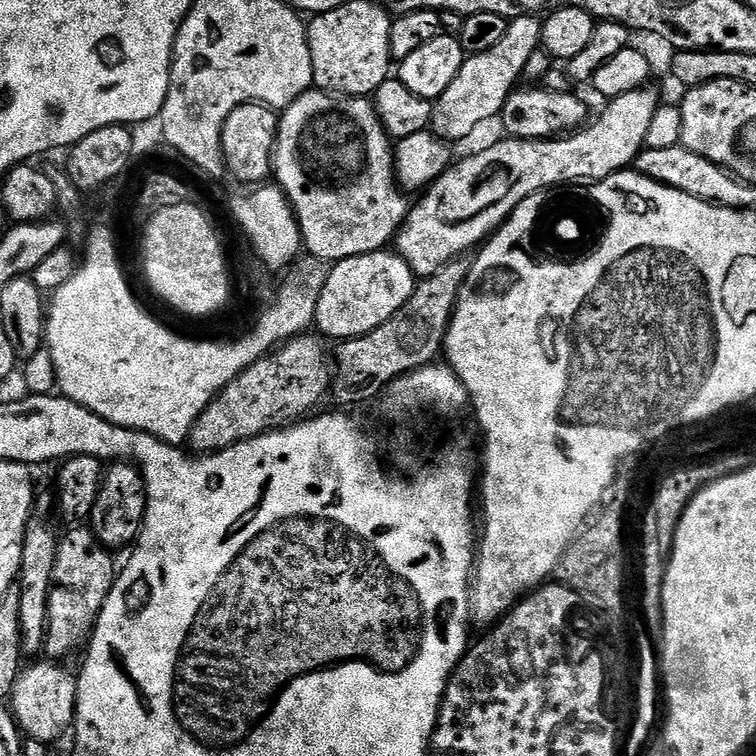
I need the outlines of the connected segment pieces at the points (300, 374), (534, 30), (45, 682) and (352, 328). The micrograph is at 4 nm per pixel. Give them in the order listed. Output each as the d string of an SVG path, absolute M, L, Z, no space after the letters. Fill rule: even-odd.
M305 334L281 343L227 384L194 422L187 439L187 443L192 444L191 451L196 454L220 452L263 432L286 428L311 417L334 383L333 357L329 349L328 352L324 349L325 341L313 336Z
M539 15L510 20L506 38L502 38L498 46L485 50L483 54L468 56L462 70L458 70L458 78L454 78L454 82L450 82L450 86L446 86L444 93L433 103L431 131L441 140L457 142L474 135L487 120L495 121L502 106L506 106L506 98L517 91L521 83L519 80L522 80L526 70L526 62L530 62L530 54L541 51L543 29Z
M40 658L20 673L10 697L10 709L20 731L29 740L49 746L73 731L76 722L76 681L74 672L60 662ZM37 663L37 664L36 664ZM56 740L56 741L55 741Z
M381 250L335 261L326 278L326 286L322 286L322 298L318 298L315 327L320 328L321 337L327 338L329 341L332 339L332 342L353 340L362 334L370 334L370 330L378 330L378 326L382 326L382 322L386 322L391 316L398 314L398 310L402 310L402 306L406 306L406 302L414 294L417 283L418 277L412 267L392 250Z

